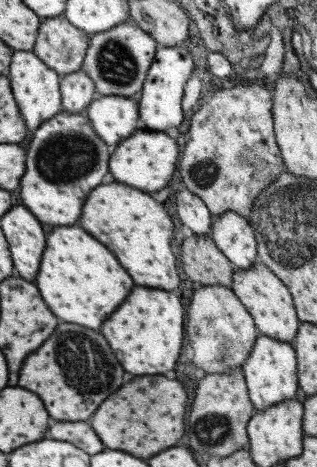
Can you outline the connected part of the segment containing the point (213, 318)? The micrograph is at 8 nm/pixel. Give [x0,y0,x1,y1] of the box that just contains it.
[185,285,257,373]

